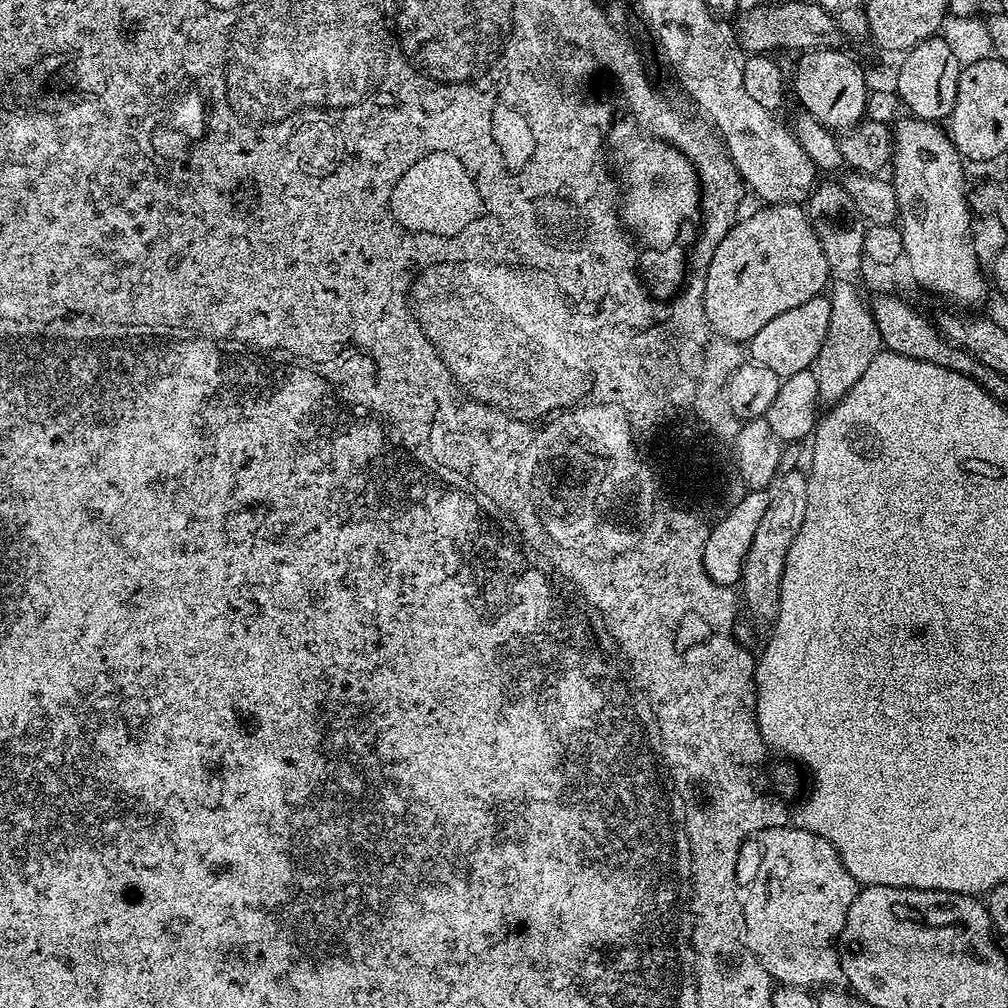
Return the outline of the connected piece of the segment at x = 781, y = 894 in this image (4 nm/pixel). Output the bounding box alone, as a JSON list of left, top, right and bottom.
[744,826,858,990]

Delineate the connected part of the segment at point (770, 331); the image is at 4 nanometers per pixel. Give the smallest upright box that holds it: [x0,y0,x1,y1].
[750,294,831,378]

